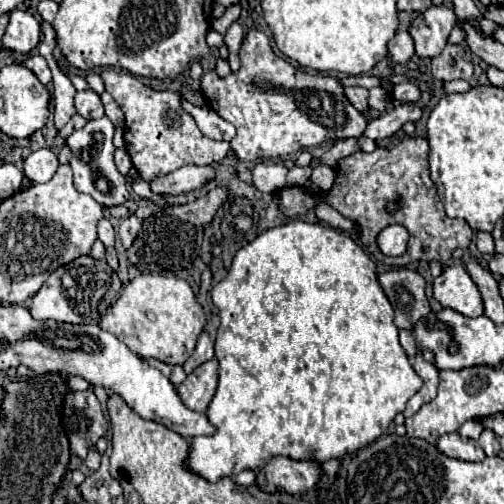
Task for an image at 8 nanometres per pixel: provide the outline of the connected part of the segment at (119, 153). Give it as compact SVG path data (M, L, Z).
M116 149L114 153L114 161L117 169L124 176L128 171L133 167L130 156L127 151L124 149Z

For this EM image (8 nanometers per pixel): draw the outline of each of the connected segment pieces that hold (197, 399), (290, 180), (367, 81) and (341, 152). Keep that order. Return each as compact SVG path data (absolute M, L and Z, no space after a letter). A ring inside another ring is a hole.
M213 358L197 366L177 388L177 392L187 408L205 412L215 394L215 388L217 388L217 360Z
M293 166L289 168L289 174L287 174L287 184L289 186L303 186L307 182L307 178L311 176L311 168L299 168L299 166Z
M345 76L345 78L339 78L339 84L341 86L363 86L363 88L373 88L373 86L379 86L381 84L381 78L375 78L375 76Z
M347 138L347 140L335 142L333 148L321 156L321 160L323 160L325 164L329 164L329 166L335 168L335 166L337 166L337 160L341 160L341 158L345 158L345 156L357 152L357 150L359 150L357 140L355 140L355 138Z

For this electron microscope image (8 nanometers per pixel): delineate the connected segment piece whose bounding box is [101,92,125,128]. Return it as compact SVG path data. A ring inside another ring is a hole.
M103 92L101 94L101 100L103 100L103 106L105 106L105 116L115 124L115 126L125 126L125 118L123 118L123 112L119 108L119 104L111 98L109 92Z

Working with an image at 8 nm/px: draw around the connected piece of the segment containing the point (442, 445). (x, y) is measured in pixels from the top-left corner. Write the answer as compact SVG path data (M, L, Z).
M457 432L453 434L443 434L437 442L437 450L443 452L449 458L457 458L457 460L467 460L467 462L479 462L485 458L483 448L471 440L471 438L463 438Z

